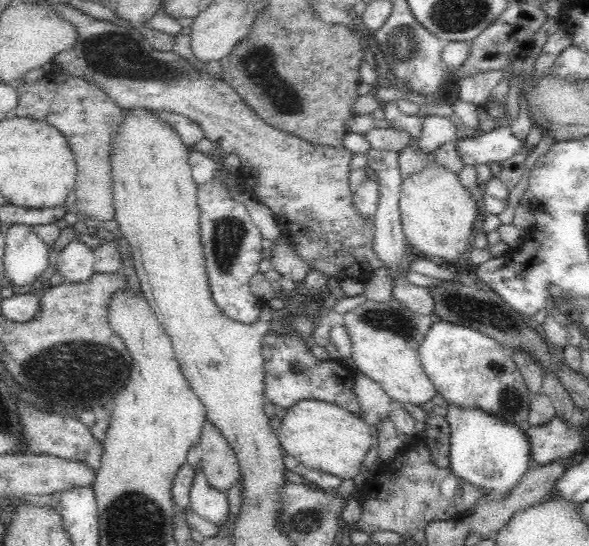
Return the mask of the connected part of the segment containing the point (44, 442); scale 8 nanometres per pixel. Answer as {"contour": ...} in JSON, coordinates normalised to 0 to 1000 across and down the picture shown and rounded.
{"contour":[[[46,738],[29,744],[32,747],[32,766],[42,784],[42,799],[49,806],[49,832],[83,832],[93,833],[110,842],[126,842],[127,846],[143,846],[161,864],[171,853],[177,821],[171,810],[156,802],[154,789],[134,767],[104,766],[100,758],[80,758],[66,755],[59,744],[46,744]]]}

